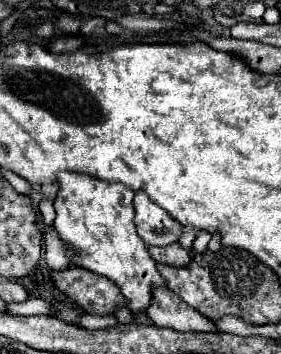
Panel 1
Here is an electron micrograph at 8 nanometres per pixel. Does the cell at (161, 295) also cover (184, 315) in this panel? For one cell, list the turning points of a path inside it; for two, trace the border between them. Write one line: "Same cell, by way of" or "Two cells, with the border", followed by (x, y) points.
Same cell, by way of (172, 310)

